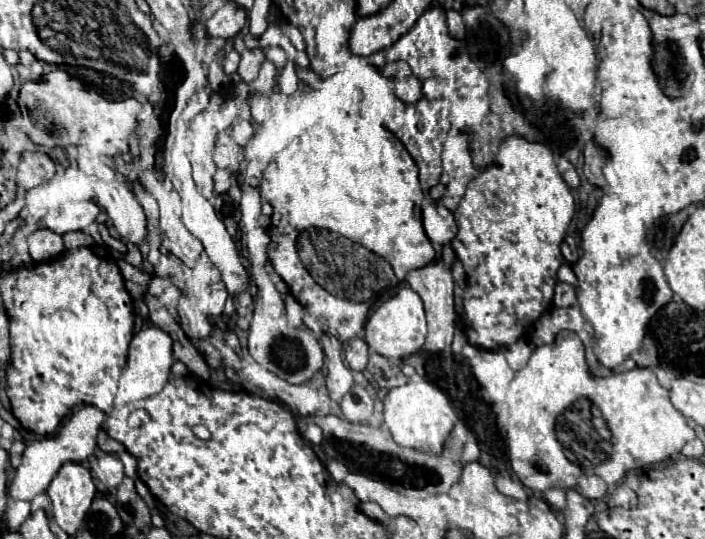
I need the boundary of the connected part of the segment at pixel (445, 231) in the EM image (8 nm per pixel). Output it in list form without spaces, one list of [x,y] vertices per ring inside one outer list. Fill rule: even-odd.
[[[424,204],[422,222],[428,238],[434,244],[450,244],[458,230],[452,212],[442,204]]]

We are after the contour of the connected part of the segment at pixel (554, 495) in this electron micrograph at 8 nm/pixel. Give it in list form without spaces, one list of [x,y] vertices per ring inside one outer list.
[[[550,488],[542,494],[542,498],[556,510],[562,510],[566,506],[566,498],[564,498],[564,490],[562,488]]]

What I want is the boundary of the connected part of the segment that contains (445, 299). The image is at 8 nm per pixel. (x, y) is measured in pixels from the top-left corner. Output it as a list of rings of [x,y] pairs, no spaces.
[[[432,262],[424,268],[412,270],[408,274],[408,284],[416,294],[422,298],[424,310],[426,310],[426,322],[428,322],[428,334],[424,342],[424,350],[428,352],[442,352],[450,346],[452,334],[454,334],[454,290],[452,290],[452,276],[440,268],[438,262]]]

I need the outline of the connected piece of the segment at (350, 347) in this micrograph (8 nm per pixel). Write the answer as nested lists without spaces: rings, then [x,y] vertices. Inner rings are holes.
[[[352,338],[352,340],[346,344],[344,358],[346,358],[348,366],[350,366],[354,372],[362,372],[362,370],[366,368],[366,362],[368,362],[366,342],[360,340],[360,338]]]

